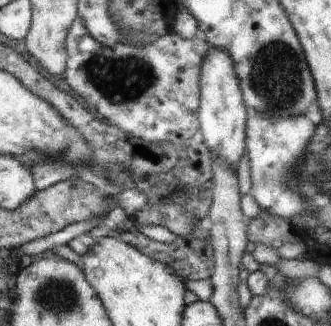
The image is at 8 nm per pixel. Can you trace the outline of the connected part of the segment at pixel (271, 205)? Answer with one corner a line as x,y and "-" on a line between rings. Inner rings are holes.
246,109
246,115
245,149
247,149
247,159
249,159
251,182
248,194
253,197
253,201
261,210
282,220
293,219
293,217
307,213
307,205
303,207
303,197
287,189
287,173
303,155
305,145
315,131
315,124
304,115
271,119
251,109

